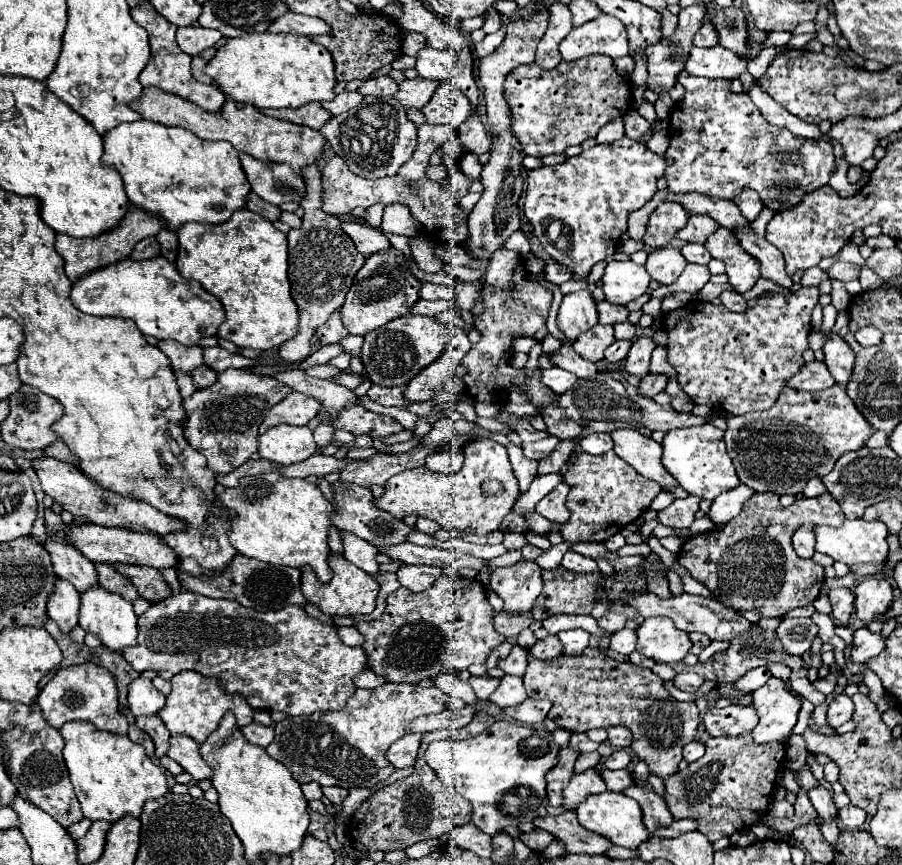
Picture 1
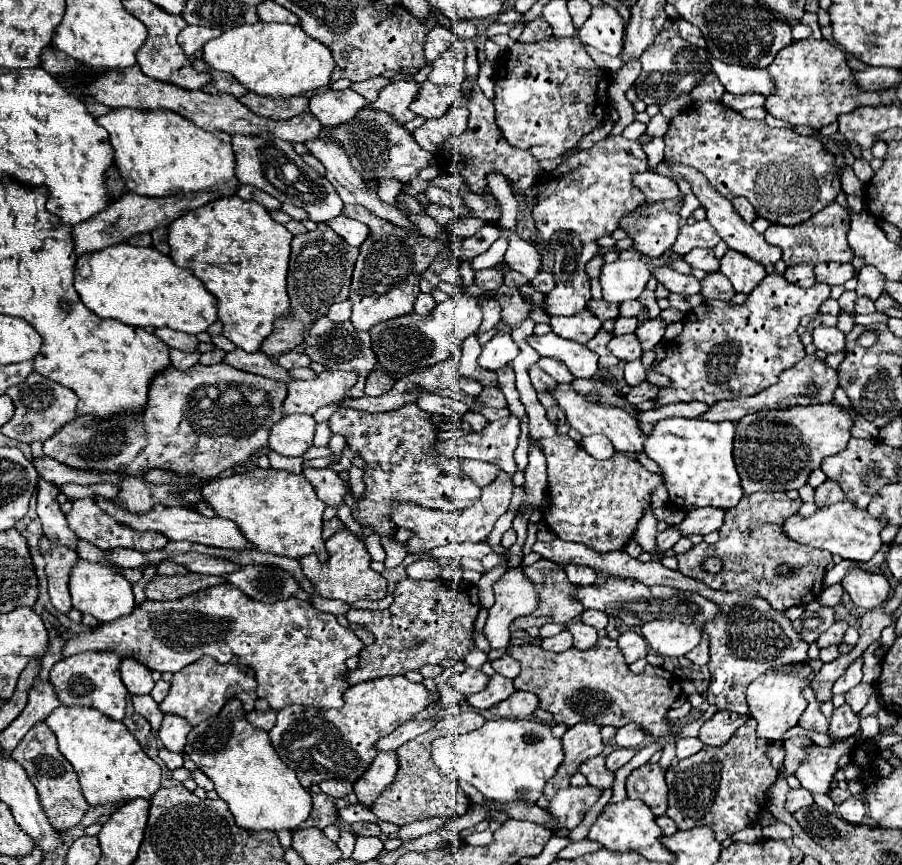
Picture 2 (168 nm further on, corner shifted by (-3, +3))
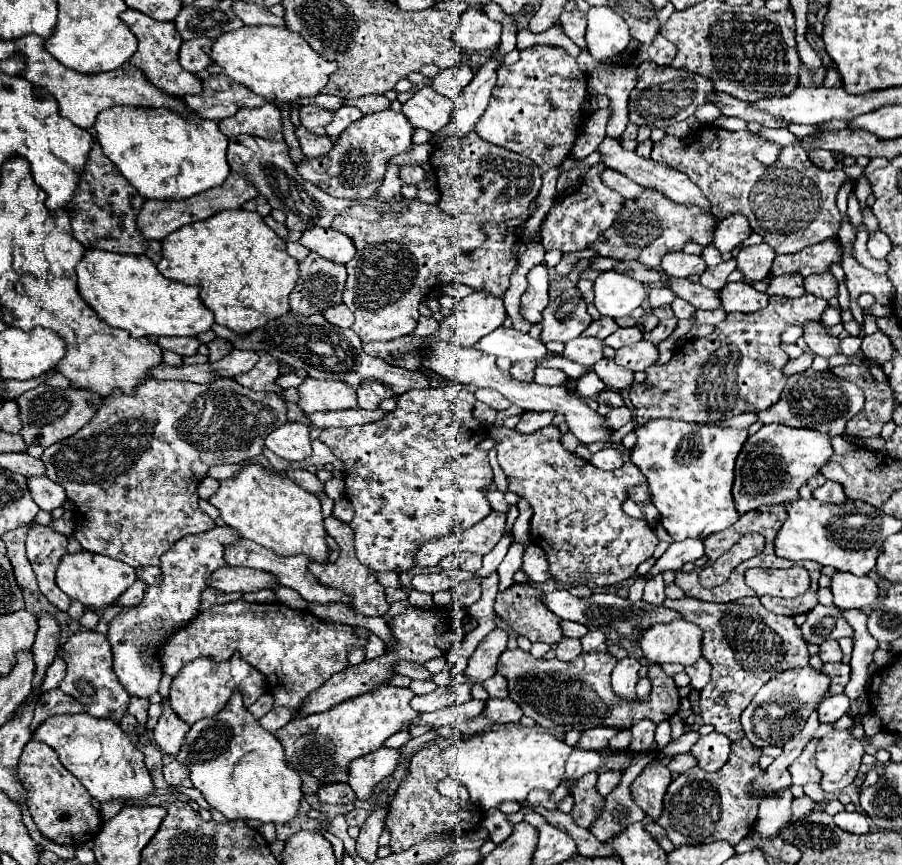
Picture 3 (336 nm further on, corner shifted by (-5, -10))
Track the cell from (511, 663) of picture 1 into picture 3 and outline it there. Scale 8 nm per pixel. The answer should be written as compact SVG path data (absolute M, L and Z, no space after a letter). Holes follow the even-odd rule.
M494 674L488 682L482 682L492 698L508 698L508 680L502 674Z

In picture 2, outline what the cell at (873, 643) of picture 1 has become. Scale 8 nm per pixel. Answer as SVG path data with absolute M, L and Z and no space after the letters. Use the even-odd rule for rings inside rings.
M862 657L846 669L846 673L834 683L834 689L832 689L832 691L834 691L834 695L846 693L846 691L850 691L854 685L858 685L860 681L862 681Z

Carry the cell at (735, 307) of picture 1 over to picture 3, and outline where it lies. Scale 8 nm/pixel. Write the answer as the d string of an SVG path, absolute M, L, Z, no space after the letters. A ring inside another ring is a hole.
M672 280L670 288L676 292L676 296L692 302L696 308L702 308L702 310L718 310L718 308L722 308L720 294L716 290L704 288L700 282Z

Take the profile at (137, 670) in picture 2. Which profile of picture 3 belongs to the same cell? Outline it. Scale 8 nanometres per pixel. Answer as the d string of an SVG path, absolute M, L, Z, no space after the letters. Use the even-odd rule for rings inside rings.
M216 526L204 534L180 538L162 558L162 584L148 586L144 600L134 610L122 612L108 624L108 642L114 652L114 672L130 696L150 698L158 692L162 670L156 660L156 646L174 634L178 626L190 622L198 614L200 592L208 586L206 578L216 568L226 566L222 560L222 550L226 544L236 542L236 536L236 530L230 526Z

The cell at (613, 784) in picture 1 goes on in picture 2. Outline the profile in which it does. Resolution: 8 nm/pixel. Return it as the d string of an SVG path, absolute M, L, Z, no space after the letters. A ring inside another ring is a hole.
M598 755L598 757L592 757L590 761L584 761L578 769L590 785L598 787L598 789L608 789L612 787L614 783L614 773L610 773L604 765L604 755Z

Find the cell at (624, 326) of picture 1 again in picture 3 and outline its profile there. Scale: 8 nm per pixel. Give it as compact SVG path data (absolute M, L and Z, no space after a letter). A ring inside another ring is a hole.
M638 326L634 328L618 328L614 334L610 334L604 344L612 346L612 348L622 348L622 346L630 346L642 340L642 330Z

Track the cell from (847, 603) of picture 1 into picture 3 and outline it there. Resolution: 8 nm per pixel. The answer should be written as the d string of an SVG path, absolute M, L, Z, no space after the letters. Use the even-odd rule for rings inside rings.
M822 642L820 644L820 658L822 658L822 662L840 662L842 650L840 650L838 642Z

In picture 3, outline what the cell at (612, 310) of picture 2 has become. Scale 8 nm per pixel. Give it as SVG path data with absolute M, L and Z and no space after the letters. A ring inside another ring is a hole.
M602 316L600 320L594 320L586 330L584 330L584 336L596 336L600 340L608 338L612 332L616 332L620 326L616 324L616 320L608 318L608 316Z

